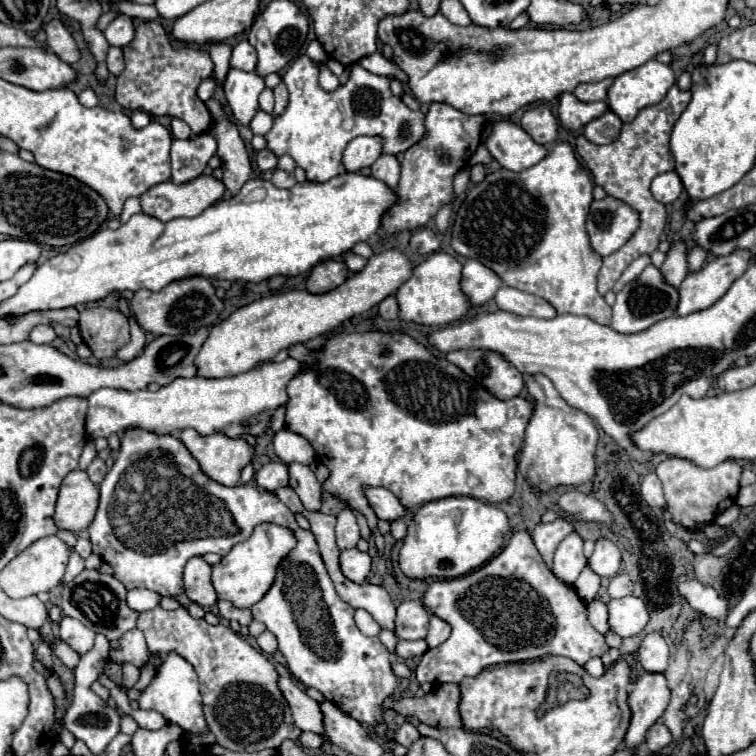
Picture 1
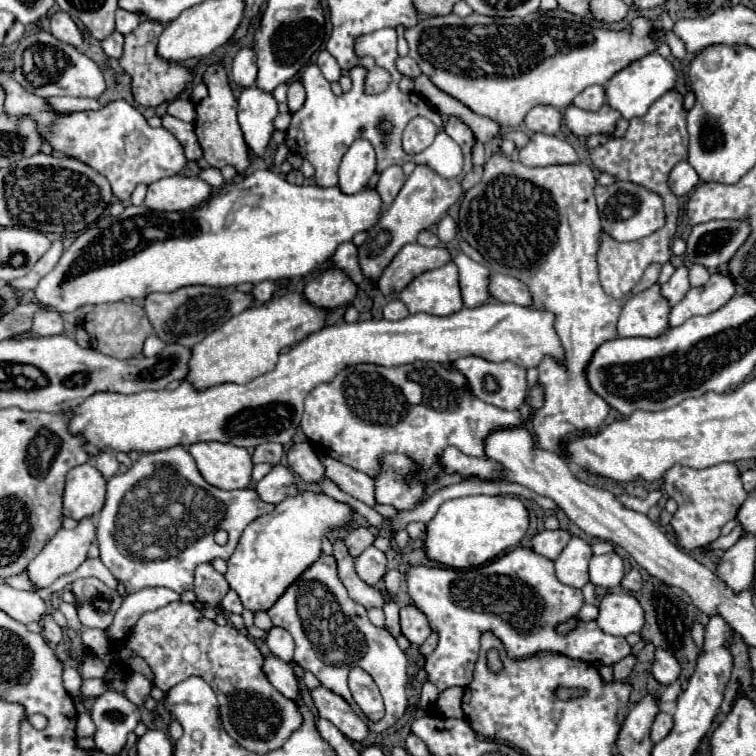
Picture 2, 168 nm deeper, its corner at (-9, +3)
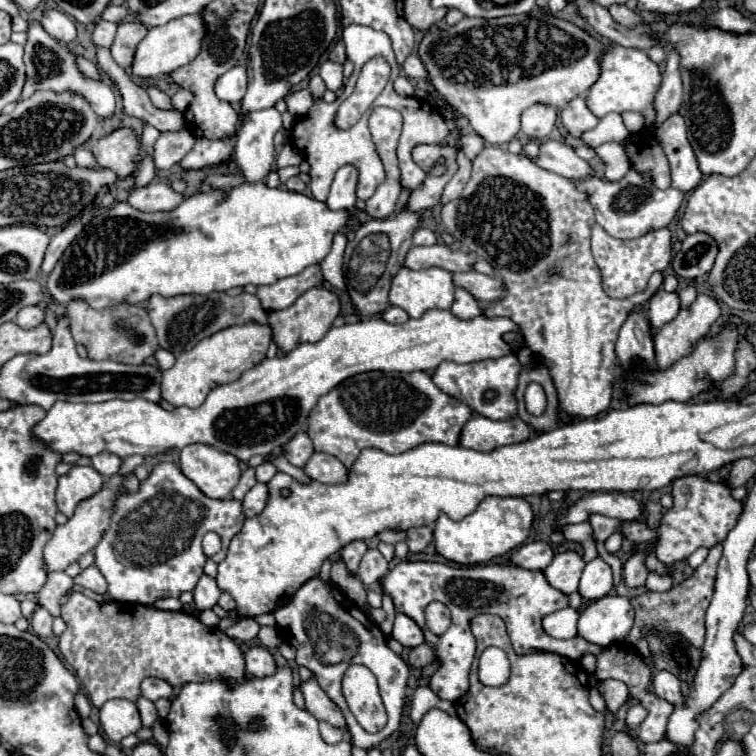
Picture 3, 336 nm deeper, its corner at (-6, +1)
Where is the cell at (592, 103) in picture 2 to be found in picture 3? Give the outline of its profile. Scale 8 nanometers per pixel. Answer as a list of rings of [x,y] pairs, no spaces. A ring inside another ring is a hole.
[[[575,97],[561,111],[561,123],[563,123],[563,127],[567,129],[569,135],[579,139],[585,131],[593,129],[599,123],[599,119],[587,109],[587,105],[585,105],[585,101],[581,97]]]

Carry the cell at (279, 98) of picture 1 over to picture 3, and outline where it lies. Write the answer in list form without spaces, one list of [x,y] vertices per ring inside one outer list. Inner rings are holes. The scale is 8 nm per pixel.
[[[301,89],[301,91],[295,91],[295,93],[287,95],[285,101],[287,101],[289,113],[291,113],[293,117],[297,117],[297,119],[305,117],[307,111],[309,111],[309,107],[313,105],[313,97],[311,97],[311,93],[309,93],[307,89]]]

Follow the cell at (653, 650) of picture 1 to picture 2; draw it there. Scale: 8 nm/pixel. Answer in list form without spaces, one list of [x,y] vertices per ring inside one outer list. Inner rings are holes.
[[[658,647],[654,653],[654,663],[652,663],[652,675],[656,677],[658,683],[668,685],[674,679],[680,677],[680,663],[676,661],[674,653],[668,653],[668,649]]]

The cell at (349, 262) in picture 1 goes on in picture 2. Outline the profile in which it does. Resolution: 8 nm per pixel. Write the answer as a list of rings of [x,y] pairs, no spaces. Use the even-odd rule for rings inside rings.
[[[342,243],[334,257],[332,257],[334,265],[342,271],[348,273],[348,277],[356,283],[356,285],[362,285],[364,283],[364,275],[360,273],[360,263],[358,263],[358,249],[354,243]]]

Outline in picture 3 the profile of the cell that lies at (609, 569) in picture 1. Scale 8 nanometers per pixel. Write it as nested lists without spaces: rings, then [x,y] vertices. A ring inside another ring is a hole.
[[[601,557],[589,561],[579,581],[579,595],[587,601],[597,601],[605,597],[611,589],[613,589],[611,567]]]

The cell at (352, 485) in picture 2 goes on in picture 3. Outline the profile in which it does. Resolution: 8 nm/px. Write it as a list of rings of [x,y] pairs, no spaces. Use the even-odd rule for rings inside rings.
[[[313,453],[303,471],[321,483],[341,483],[347,479],[347,467],[337,457],[327,453]]]

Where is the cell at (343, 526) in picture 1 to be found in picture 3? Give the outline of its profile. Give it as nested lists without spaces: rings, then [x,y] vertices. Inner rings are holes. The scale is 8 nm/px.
[[[353,541],[353,543],[349,543],[347,547],[341,549],[341,559],[343,559],[349,575],[357,577],[357,567],[359,567],[359,561],[365,555],[365,551],[367,551],[365,541]]]

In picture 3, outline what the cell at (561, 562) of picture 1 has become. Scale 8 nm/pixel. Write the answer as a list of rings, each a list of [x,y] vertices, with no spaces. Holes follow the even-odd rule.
[[[565,551],[565,553],[557,553],[551,561],[551,565],[543,573],[551,587],[569,595],[569,593],[577,591],[583,567],[585,567],[585,563],[583,563],[581,555],[577,555],[575,551]]]

